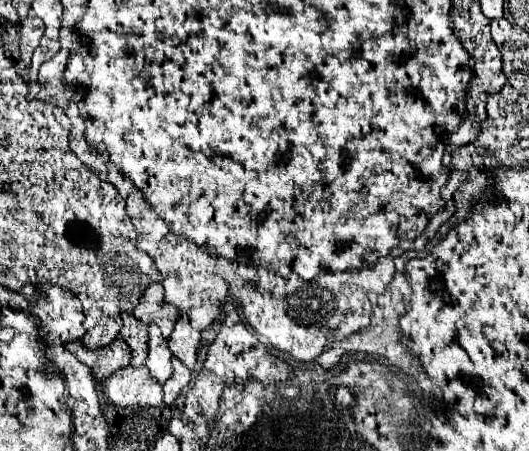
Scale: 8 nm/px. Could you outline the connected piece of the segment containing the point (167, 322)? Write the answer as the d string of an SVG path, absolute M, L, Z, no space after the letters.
M151 284L139 304L135 306L133 310L133 316L139 320L139 322L145 322L145 324L157 324L159 328L171 328L175 326L177 318L179 318L179 310L165 302L163 298L163 286L161 284Z

